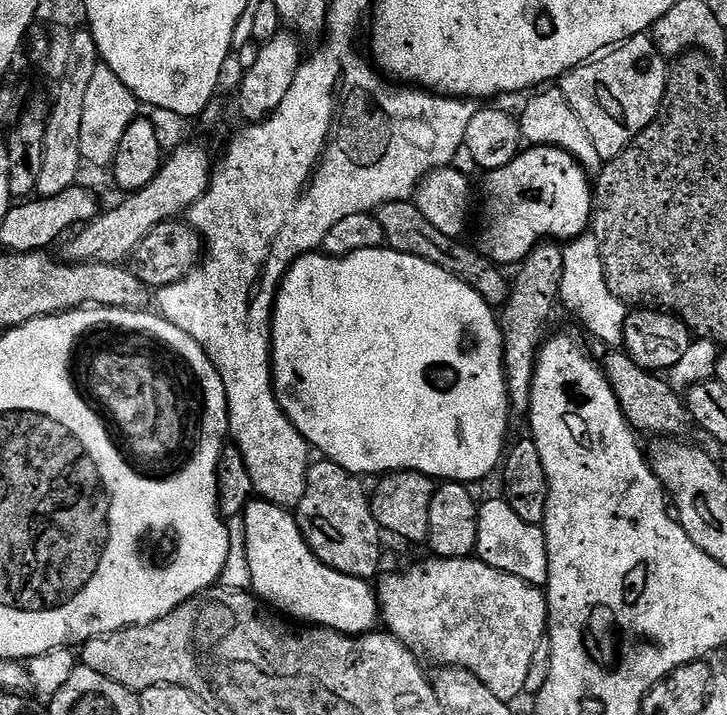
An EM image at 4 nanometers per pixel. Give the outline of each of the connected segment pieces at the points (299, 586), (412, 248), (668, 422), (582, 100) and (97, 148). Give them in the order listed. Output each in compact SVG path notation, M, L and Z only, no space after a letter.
M254 498L242 517L246 562L250 562L251 591L277 613L308 626L332 628L346 636L373 631L380 620L375 587L326 566L310 550L295 515L268 498Z
M399 200L383 204L375 213L375 217L382 226L384 243L387 247L402 254L410 254L414 258L422 258L426 262L434 262L434 266L442 266L442 270L454 274L454 278L478 290L478 294L482 294L482 298L488 304L500 306L507 300L510 284L507 279L504 281L504 276L500 273L503 271L498 265L493 260L487 260L473 245L471 248L470 245L463 244L465 242L463 239L442 234L442 230L438 230L426 219L426 214L416 209L415 203Z
M612 350L602 360L610 386L616 392L622 414L637 433L649 432L652 438L684 438L690 429L690 417L681 393L663 375L647 372L623 350Z
M645 34L617 44L587 64L579 64L573 72L560 77L558 89L582 120L602 160L607 162L622 155L634 138L654 122L664 105L669 71L669 61L660 53L651 35Z
M101 64L94 70L93 79L86 90L85 105L82 106L82 129L79 138L79 149L83 161L104 169L116 159L118 146L130 122L137 119L140 103L136 96L130 94L128 87L109 67Z

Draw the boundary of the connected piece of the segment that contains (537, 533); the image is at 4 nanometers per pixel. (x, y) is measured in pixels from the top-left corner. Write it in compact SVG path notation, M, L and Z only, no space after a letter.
M503 498L488 500L485 504L483 501L479 505L479 509L478 542L476 543L475 550L475 555L478 559L490 566L494 566L494 570L502 570L506 574L514 574L518 578L522 578L527 584L535 584L537 586L547 585L548 547L546 546L543 527L539 524L531 524L522 518L518 518L518 514L514 514L514 510L508 505L508 501Z

